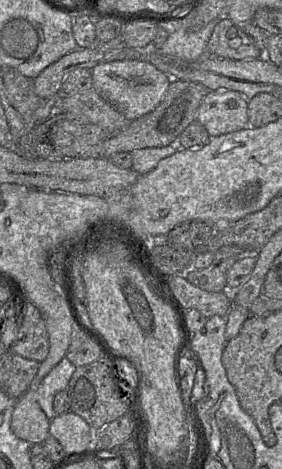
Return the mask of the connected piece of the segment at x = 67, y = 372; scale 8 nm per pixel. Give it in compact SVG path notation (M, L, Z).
M65 356L42 379L37 388L37 402L50 421L57 416L53 409L54 396L59 391L66 390L75 369L76 366Z

